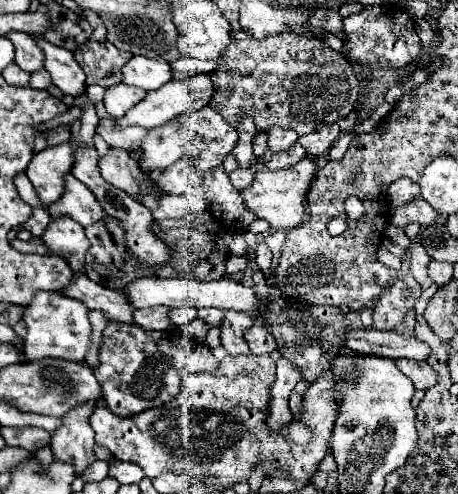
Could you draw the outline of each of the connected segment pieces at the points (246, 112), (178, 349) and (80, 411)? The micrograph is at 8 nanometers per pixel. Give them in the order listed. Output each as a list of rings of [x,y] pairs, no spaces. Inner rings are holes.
[[[243,30],[231,34],[231,42],[223,52],[225,62],[213,70],[209,76],[215,86],[215,94],[209,102],[213,110],[217,110],[233,128],[239,126],[243,116],[251,116],[257,132],[269,130],[269,126],[291,128],[299,136],[307,136],[315,130],[315,126],[335,124],[341,118],[347,118],[353,112],[359,98],[359,78],[355,74],[355,62],[347,60],[339,52],[331,50],[325,42],[317,38],[307,38],[299,34],[275,34],[265,40],[249,38]]]
[[[109,322],[109,326],[103,332],[105,344],[99,352],[99,366],[95,368],[97,380],[103,386],[103,398],[107,408],[113,414],[119,414],[121,418],[129,418],[133,414],[141,414],[149,408],[161,406],[161,390],[163,390],[163,372],[167,372],[167,390],[163,390],[163,404],[173,400],[183,386],[183,380],[189,374],[197,372],[215,372],[219,363],[215,360],[211,349],[203,343],[195,343],[193,340],[181,337],[179,334],[165,332],[165,338],[161,338],[161,332],[145,330],[141,326],[129,326],[129,324],[117,324]],[[115,342],[115,346],[109,346]],[[175,370],[178,375],[175,376]],[[181,382],[181,386],[179,386]]]
[[[87,402],[85,406],[79,406],[63,416],[63,426],[55,430],[51,452],[57,462],[71,464],[75,468],[77,476],[83,476],[83,472],[93,464],[95,458],[95,432],[91,430],[87,418],[93,412],[95,402]]]

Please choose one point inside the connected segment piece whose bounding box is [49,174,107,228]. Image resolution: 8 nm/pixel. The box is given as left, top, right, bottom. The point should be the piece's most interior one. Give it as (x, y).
(78, 203)

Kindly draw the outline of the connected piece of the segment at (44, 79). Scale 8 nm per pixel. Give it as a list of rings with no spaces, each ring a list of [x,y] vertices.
[[[39,70],[39,72],[33,72],[31,74],[31,82],[29,82],[31,88],[35,88],[35,90],[47,90],[51,84],[53,82],[51,82],[47,70]]]

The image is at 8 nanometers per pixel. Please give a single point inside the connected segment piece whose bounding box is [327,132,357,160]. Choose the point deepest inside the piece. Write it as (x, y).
(340, 147)

